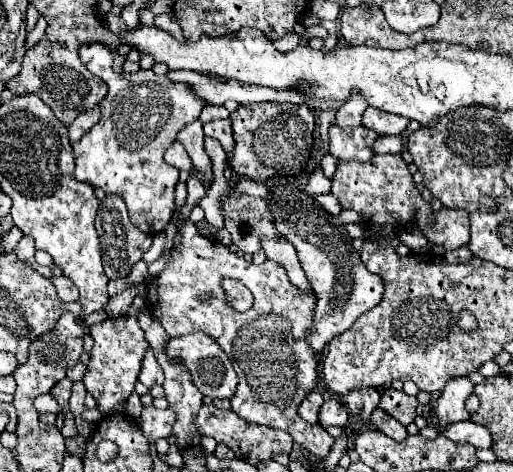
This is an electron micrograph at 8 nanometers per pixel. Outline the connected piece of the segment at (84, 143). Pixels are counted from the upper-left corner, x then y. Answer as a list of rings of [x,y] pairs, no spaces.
[[[151,69],[115,75],[117,79],[99,103],[101,121],[73,143],[75,177],[101,187],[105,193],[121,195],[131,221],[147,235],[155,235],[167,227],[175,211],[175,185],[179,181],[179,171],[169,167],[163,155],[181,127],[199,119],[207,103],[187,83],[175,83],[167,75],[155,75]]]

